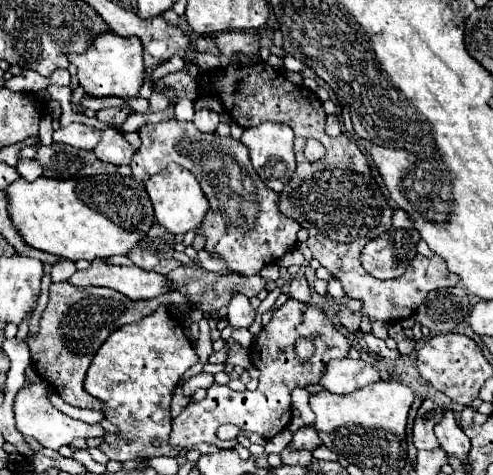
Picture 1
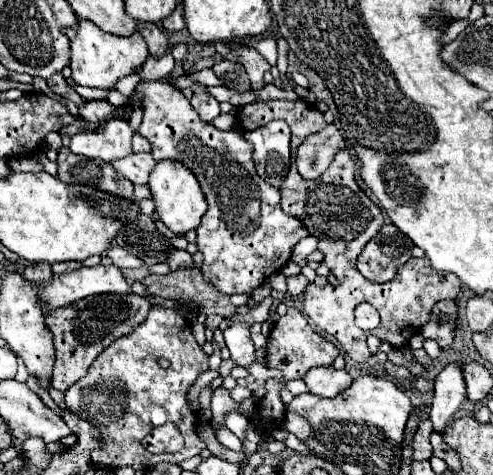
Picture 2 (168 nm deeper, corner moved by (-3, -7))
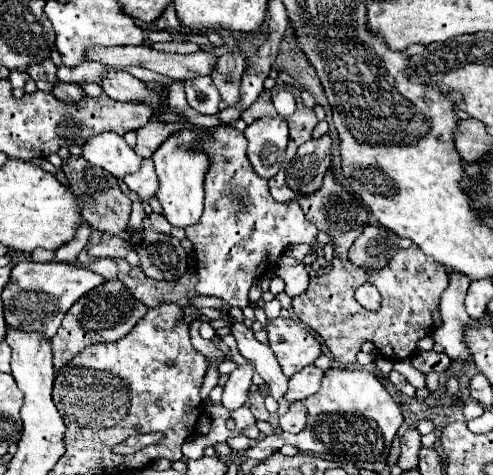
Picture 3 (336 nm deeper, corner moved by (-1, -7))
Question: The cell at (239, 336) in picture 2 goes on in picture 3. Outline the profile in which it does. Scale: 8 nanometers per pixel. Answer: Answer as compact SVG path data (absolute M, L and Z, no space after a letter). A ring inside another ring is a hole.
M241 364L229 374L229 382L225 384L223 392L223 406L227 410L237 410L239 406L245 404L247 400L247 390L251 386L251 376L253 376L253 364Z

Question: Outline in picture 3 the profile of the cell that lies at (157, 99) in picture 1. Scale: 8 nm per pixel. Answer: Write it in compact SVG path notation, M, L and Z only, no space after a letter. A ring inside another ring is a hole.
M101 132L89 138L83 144L83 158L93 166L115 174L117 178L127 172L135 172L143 162L143 158L137 156L135 150L129 148L123 136L117 132Z

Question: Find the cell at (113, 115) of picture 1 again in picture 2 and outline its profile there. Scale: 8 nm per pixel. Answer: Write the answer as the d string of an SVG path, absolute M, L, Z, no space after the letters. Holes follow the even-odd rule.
M91 100L85 106L79 106L79 116L83 116L87 122L97 122L97 124L105 124L109 120L109 116L115 112L115 108L107 102L107 100Z

